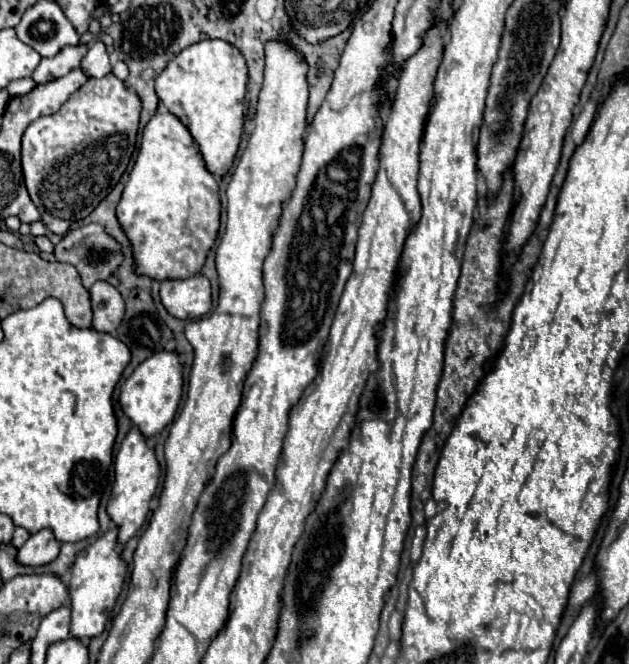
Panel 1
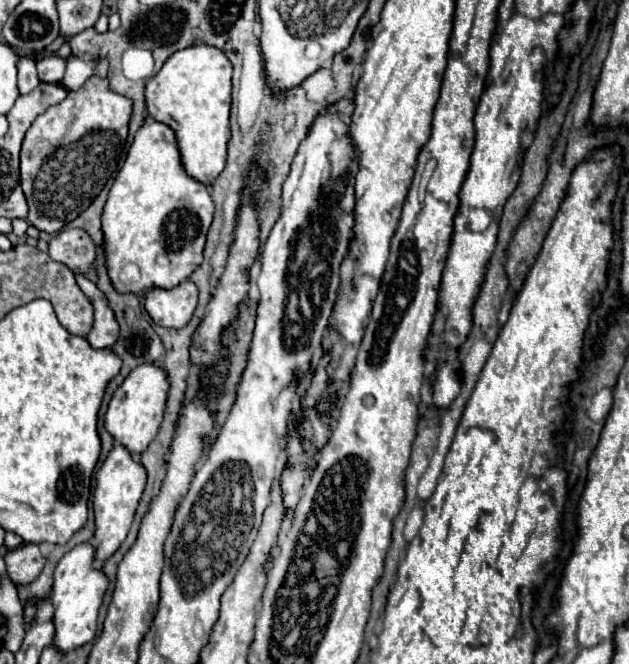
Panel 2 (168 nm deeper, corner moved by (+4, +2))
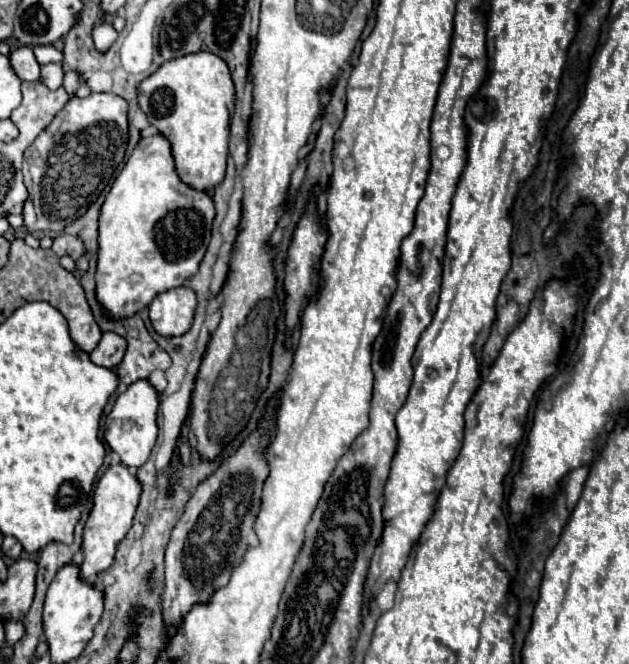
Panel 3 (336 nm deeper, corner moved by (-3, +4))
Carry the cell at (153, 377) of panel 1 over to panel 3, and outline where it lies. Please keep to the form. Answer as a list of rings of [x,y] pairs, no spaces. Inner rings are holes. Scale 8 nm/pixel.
[[[138,380],[124,394],[116,398],[112,412],[106,416],[104,440],[120,456],[120,462],[128,468],[138,470],[150,456],[150,450],[158,434],[158,426],[156,426],[158,402],[160,402],[158,392],[148,384],[148,380]]]

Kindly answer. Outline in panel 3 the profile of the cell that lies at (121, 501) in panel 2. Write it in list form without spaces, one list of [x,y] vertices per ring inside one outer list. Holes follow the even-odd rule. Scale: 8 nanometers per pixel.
[[[124,464],[110,466],[98,480],[94,498],[92,498],[92,510],[88,514],[84,534],[82,534],[82,548],[80,548],[82,552],[80,578],[84,582],[90,582],[96,574],[104,572],[112,564],[118,542],[126,536],[126,532],[132,526],[132,518],[134,518],[134,510],[140,500],[140,492],[142,492],[142,486],[138,478],[130,474],[130,470]]]

